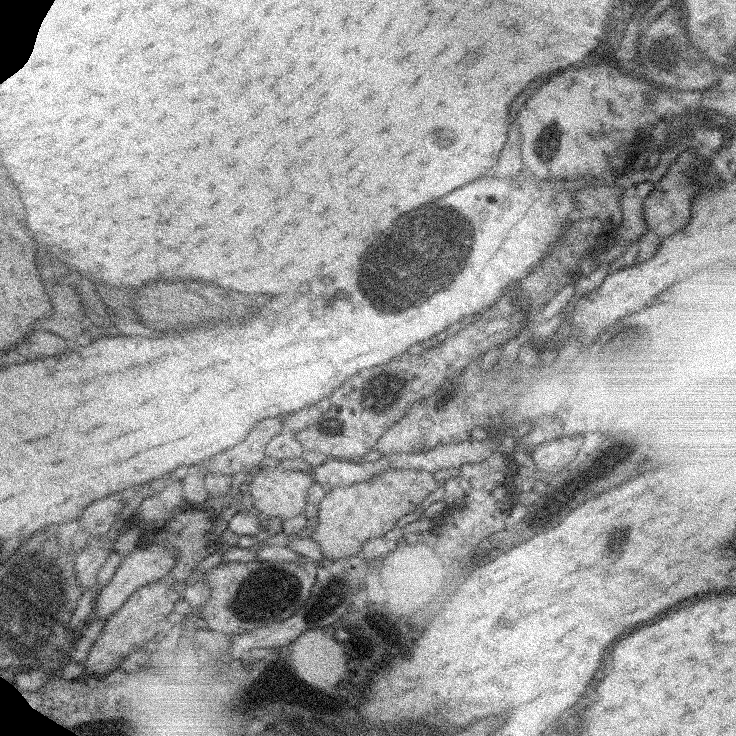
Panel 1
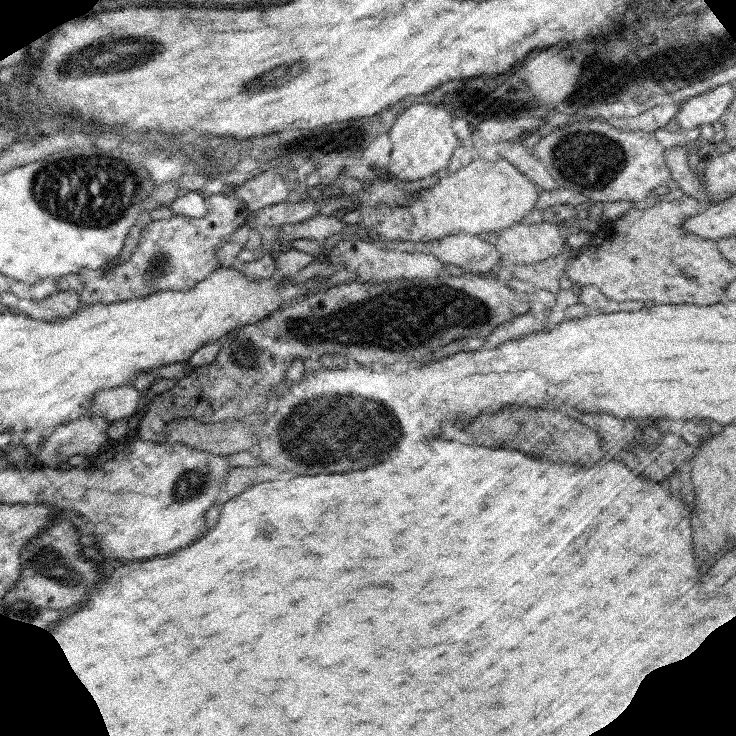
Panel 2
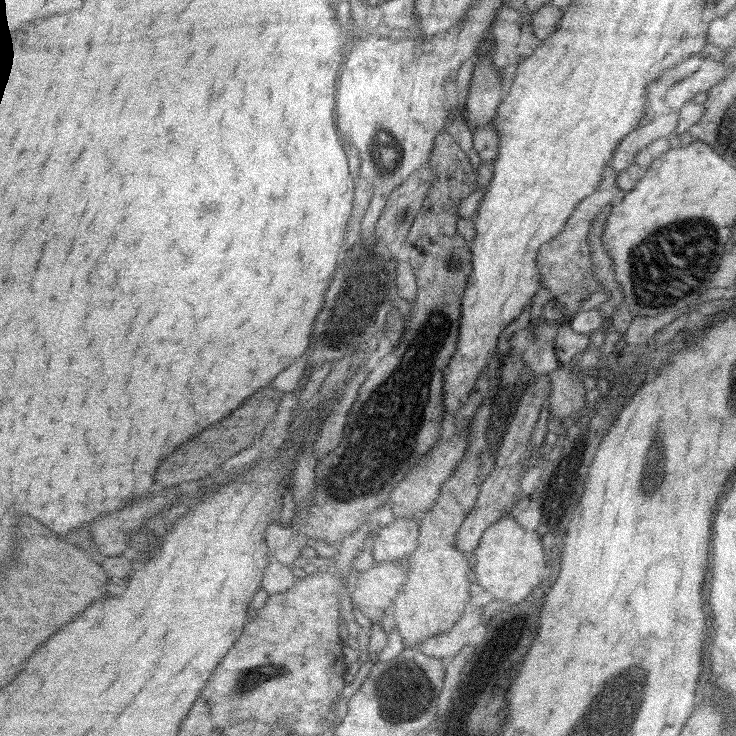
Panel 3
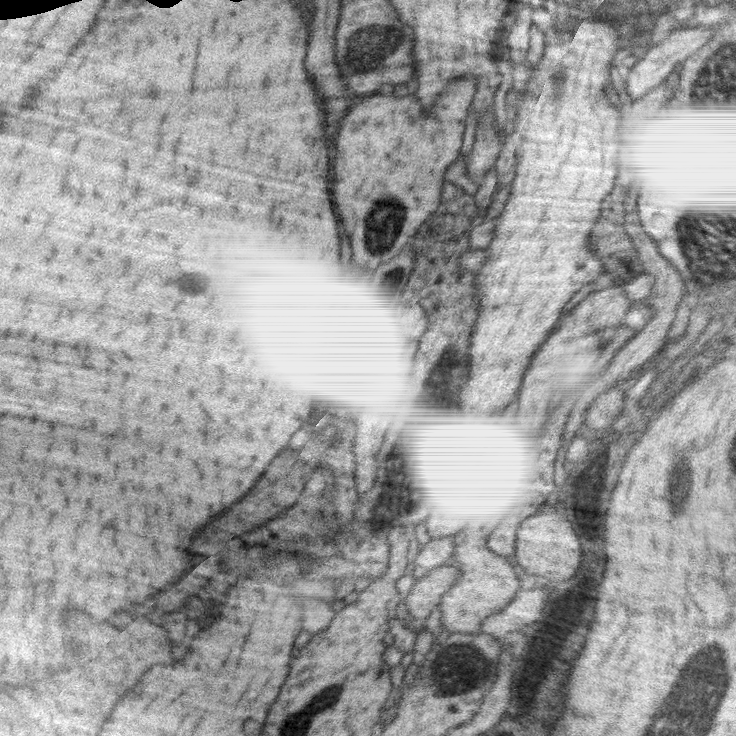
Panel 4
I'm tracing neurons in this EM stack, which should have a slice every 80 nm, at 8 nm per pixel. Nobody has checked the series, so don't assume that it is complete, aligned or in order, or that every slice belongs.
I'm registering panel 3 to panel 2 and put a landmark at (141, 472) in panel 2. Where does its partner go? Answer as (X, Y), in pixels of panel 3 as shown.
(420, 110)

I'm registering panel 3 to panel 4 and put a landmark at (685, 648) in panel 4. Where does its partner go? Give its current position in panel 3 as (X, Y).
(610, 661)

